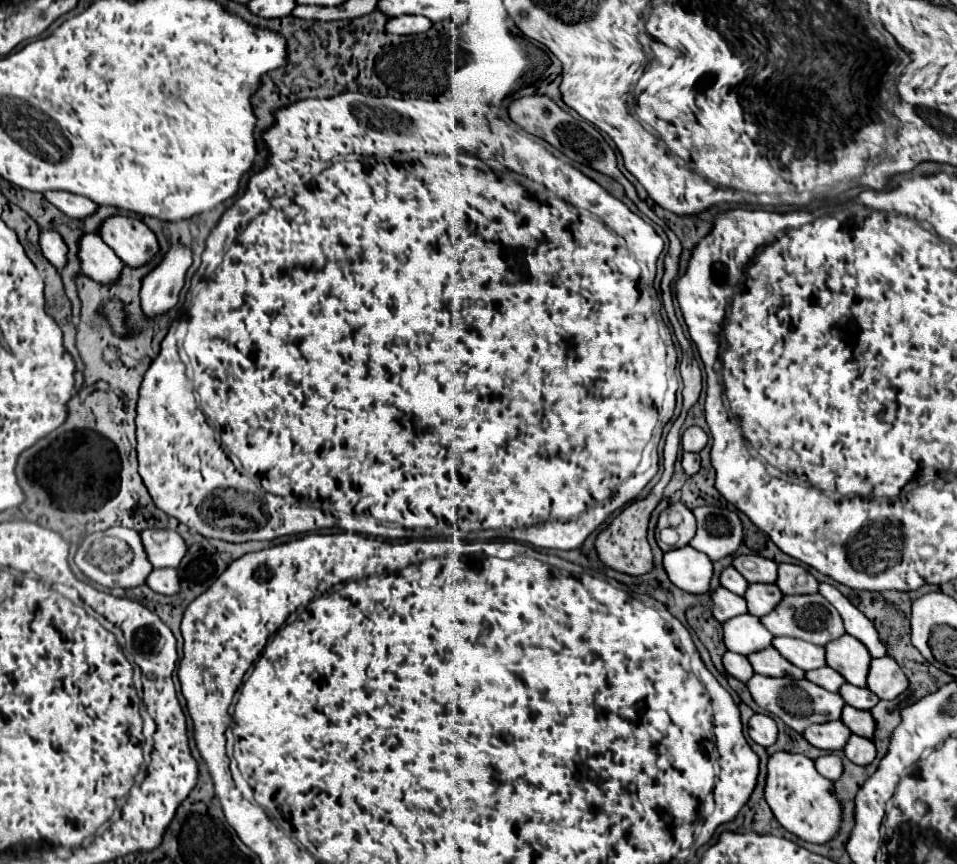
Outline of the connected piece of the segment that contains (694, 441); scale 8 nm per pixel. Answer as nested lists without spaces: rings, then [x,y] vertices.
[[[689,426],[685,432],[683,432],[683,450],[685,452],[701,452],[707,444],[709,436],[703,428],[699,426]]]

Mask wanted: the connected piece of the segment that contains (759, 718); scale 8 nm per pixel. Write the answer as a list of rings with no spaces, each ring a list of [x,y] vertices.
[[[755,714],[751,720],[749,720],[749,736],[757,742],[757,744],[761,744],[761,746],[765,746],[765,748],[769,748],[771,744],[775,744],[775,740],[777,740],[777,724],[775,724],[775,720],[771,718],[771,716],[767,716],[767,714]]]

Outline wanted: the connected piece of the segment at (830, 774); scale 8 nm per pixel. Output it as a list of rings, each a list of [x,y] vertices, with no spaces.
[[[835,754],[821,756],[815,760],[815,764],[817,764],[817,772],[821,772],[831,782],[837,782],[843,776],[843,760]]]

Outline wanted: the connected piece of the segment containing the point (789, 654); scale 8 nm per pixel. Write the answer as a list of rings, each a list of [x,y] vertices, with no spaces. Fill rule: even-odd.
[[[775,638],[773,648],[777,648],[781,656],[785,656],[791,664],[803,670],[815,670],[827,664],[823,646],[817,646],[799,638]]]

